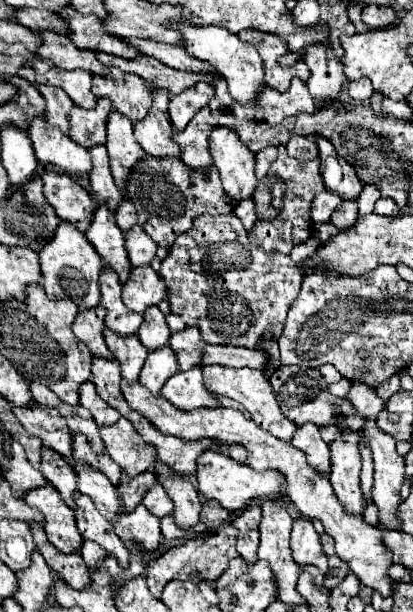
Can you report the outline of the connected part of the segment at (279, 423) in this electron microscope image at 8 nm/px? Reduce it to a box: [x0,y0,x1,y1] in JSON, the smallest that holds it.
[203,365,297,441]

